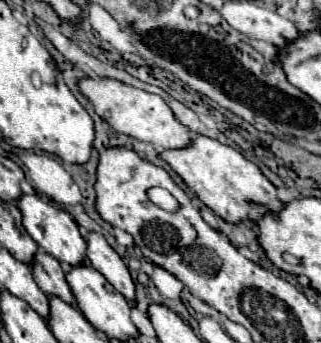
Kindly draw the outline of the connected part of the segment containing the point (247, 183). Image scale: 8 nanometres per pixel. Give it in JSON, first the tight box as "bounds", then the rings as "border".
{"bounds":[160,136,284,224],"border":[[[194,136],[192,144],[188,148],[182,148],[182,150],[164,150],[160,152],[160,158],[166,160],[172,170],[186,182],[186,186],[208,206],[212,208],[220,218],[224,218],[226,222],[230,224],[238,224],[238,222],[256,222],[260,220],[264,214],[268,212],[280,212],[284,208],[284,202],[278,198],[278,192],[276,192],[276,186],[260,172],[260,168],[246,160],[238,150],[226,146],[226,144],[220,144],[218,140],[212,140],[212,138],[206,138],[206,136]]]}

